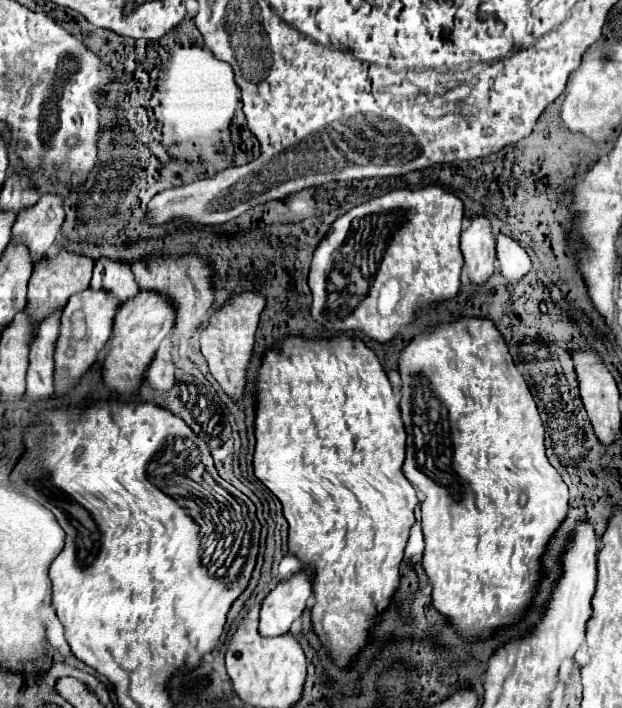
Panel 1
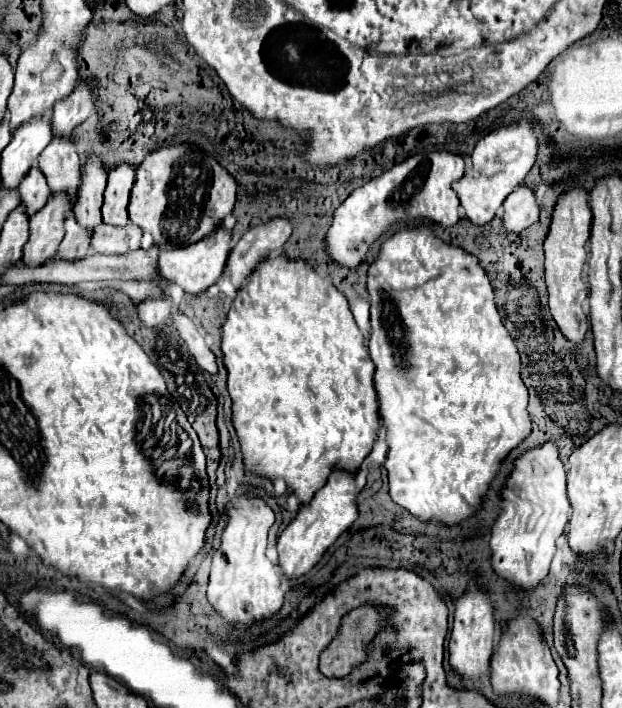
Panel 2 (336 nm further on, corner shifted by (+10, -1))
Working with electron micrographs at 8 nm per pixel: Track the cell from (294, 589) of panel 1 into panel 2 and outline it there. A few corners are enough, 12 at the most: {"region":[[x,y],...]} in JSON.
{"region":[[354,475],[328,483],[278,537],[288,581],[306,575],[358,517]]}

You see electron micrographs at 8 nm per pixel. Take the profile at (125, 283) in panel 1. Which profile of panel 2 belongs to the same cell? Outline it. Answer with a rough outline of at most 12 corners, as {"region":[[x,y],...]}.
{"region":[[122,165],[108,175],[102,219],[124,227],[134,171]]}

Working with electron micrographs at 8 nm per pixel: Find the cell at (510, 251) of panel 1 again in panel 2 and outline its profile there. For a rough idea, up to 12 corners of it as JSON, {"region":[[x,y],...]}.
{"region":[[518,187],[502,213],[506,231],[522,233],[538,219],[536,195]]}

